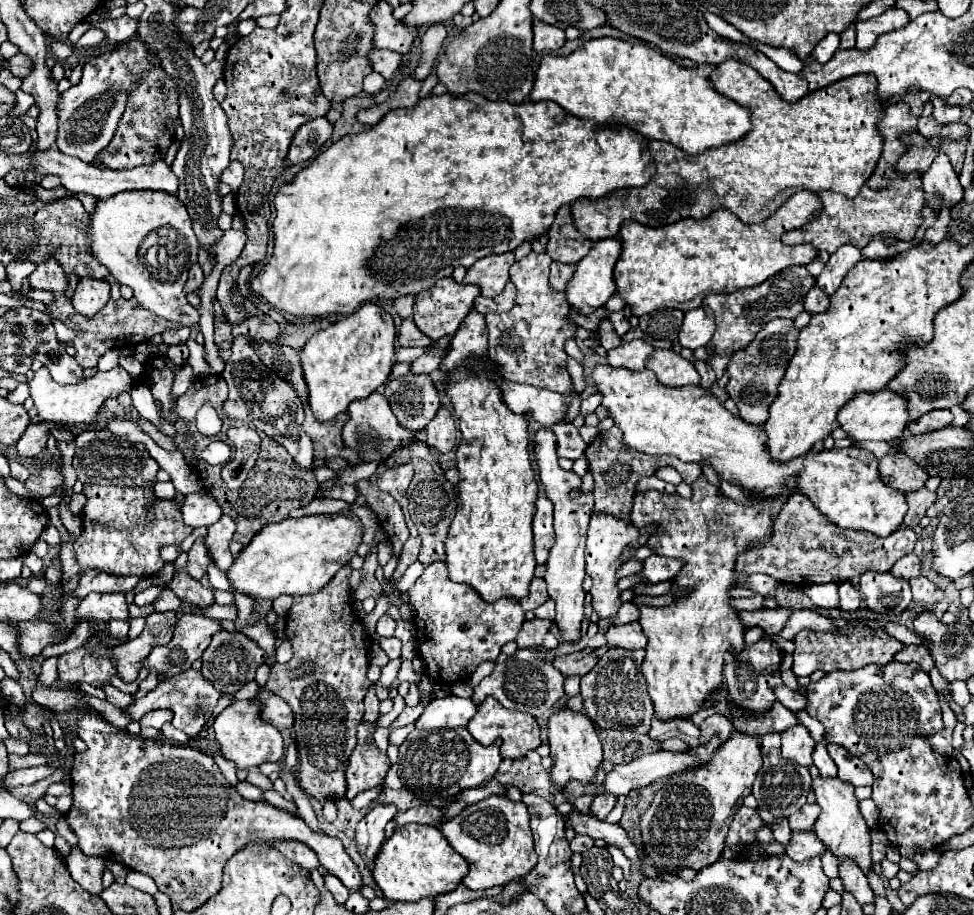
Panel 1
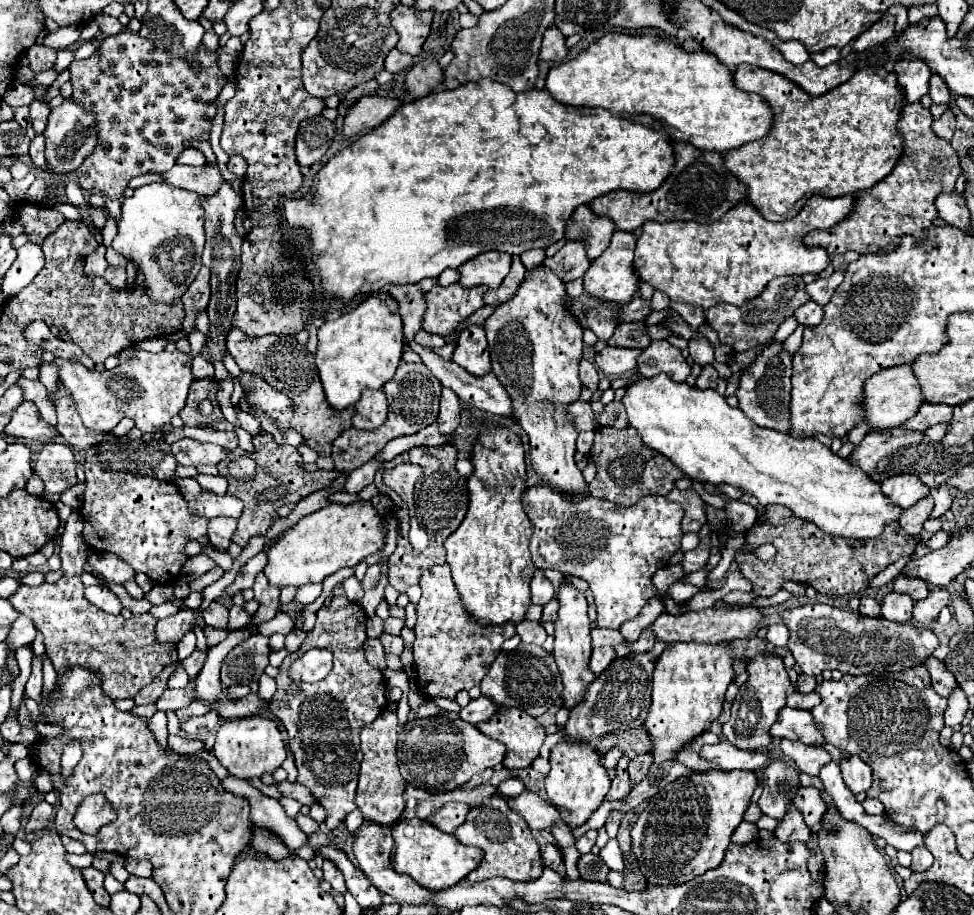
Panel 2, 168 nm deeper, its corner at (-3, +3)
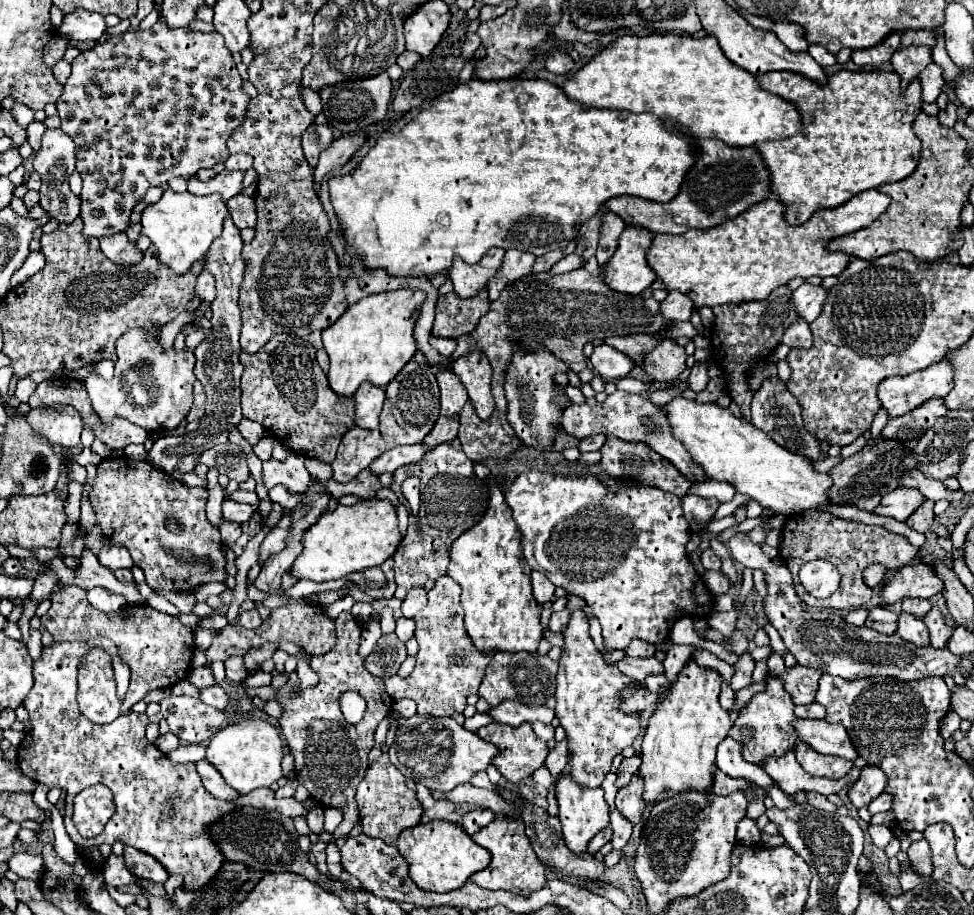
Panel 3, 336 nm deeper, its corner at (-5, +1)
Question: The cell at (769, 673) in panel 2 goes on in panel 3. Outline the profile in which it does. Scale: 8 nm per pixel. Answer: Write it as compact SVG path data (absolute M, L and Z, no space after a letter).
M768 678L766 692L756 694L750 700L750 706L734 720L734 726L730 730L730 736L742 744L742 758L750 764L762 766L766 758L770 756L784 756L786 752L794 750L796 746L796 734L792 722L796 720L794 704L790 702L790 696L786 696L786 690L782 690L782 682L778 678Z

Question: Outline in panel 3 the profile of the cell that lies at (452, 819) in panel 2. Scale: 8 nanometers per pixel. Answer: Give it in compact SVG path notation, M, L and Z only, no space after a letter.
M474 810L474 812L468 812L468 814L462 818L460 824L462 824L464 830L472 836L472 834L476 834L480 828L488 826L494 818L496 818L496 814L494 814L492 810Z

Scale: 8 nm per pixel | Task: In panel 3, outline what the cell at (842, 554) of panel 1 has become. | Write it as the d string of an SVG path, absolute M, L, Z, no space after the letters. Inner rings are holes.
M810 510L808 514L796 514L790 516L782 528L782 542L778 546L782 560L788 564L792 578L794 578L794 590L800 596L800 600L810 606L810 608L828 608L828 610L854 610L860 608L864 604L870 602L872 598L872 588L868 588L862 582L862 572L866 566L870 564L884 564L888 570L898 570L902 566L906 566L908 562L912 562L918 554L918 548L914 548L906 536L900 534L892 534L888 530L884 530L882 526L868 526L862 522L848 522L848 520L840 520L834 518L828 512L816 512ZM810 560L828 560L830 564L834 564L842 576L840 588L836 590L836 594L832 594L826 600L818 600L812 598L810 594L806 594L804 586L798 582L798 572L800 566L810 562Z

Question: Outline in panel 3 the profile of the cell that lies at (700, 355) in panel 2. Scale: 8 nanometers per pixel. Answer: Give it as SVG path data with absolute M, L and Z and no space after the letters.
M706 362L696 364L696 366L690 370L690 376L688 376L686 384L688 384L688 388L692 388L696 394L702 392L702 390L706 388L706 384L708 384L706 372L708 372L708 364L706 364Z

